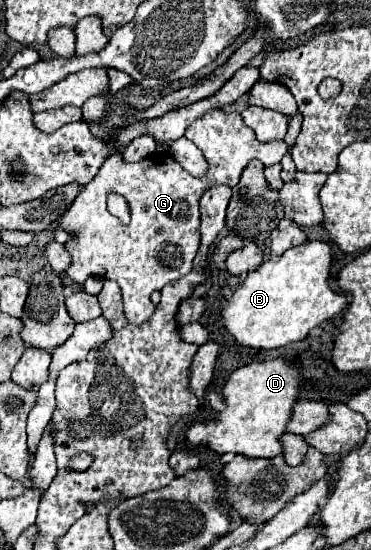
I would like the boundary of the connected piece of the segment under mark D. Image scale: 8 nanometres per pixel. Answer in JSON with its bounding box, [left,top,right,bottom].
[186,359,302,457]

